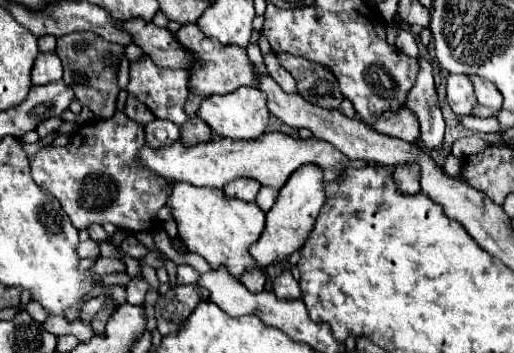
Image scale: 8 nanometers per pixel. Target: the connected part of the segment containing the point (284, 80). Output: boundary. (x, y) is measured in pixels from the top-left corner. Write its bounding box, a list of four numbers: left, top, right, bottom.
[265,53,297,95]

